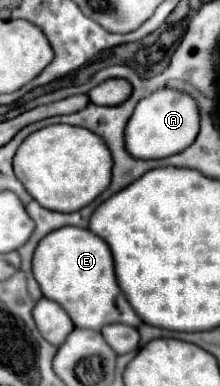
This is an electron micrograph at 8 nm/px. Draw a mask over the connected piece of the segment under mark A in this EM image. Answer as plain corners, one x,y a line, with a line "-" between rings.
161,88
151,96
143,98
135,106
129,124
125,126
125,150
137,160
165,158
185,150
195,140
197,132
199,132
199,110
195,100
183,92

